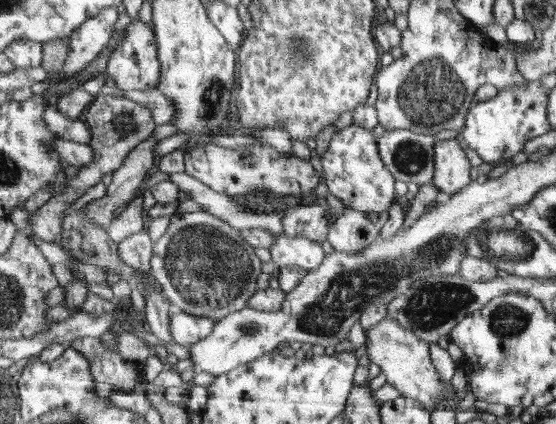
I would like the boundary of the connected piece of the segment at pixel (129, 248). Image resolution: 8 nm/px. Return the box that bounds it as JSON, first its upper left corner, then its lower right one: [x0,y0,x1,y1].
[119,227,155,276]

